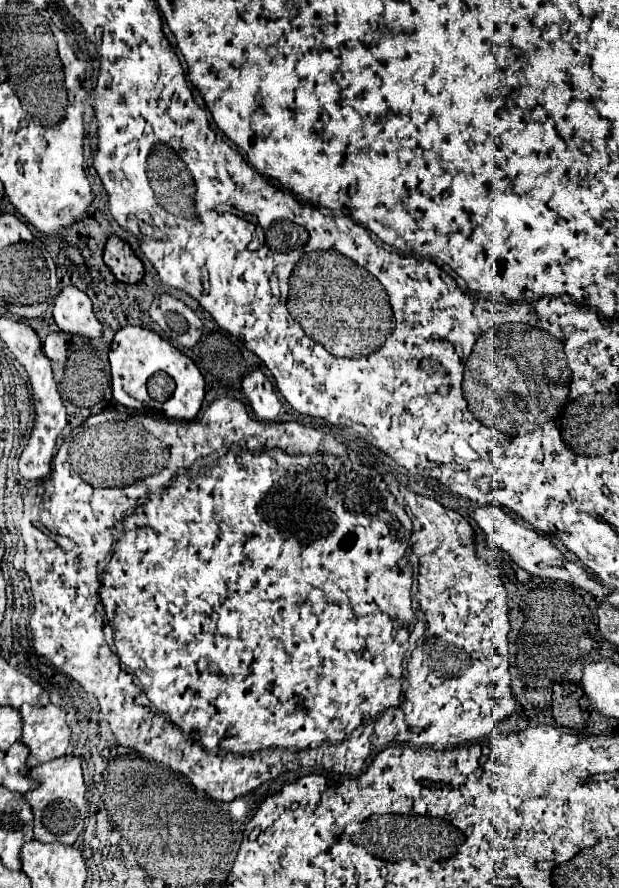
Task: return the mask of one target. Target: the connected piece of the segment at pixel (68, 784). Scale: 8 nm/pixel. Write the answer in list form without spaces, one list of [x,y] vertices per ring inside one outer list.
[[[62,756],[52,762],[40,764],[30,770],[30,776],[40,782],[38,788],[24,794],[26,802],[34,812],[34,836],[38,842],[62,842],[74,844],[80,834],[80,826],[74,826],[78,818],[86,816],[86,800],[84,800],[84,780],[82,780],[82,766],[80,758],[76,756]]]

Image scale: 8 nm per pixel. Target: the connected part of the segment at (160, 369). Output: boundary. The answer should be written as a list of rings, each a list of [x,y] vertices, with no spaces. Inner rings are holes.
[[[124,326],[110,344],[114,400],[132,410],[160,412],[174,420],[194,420],[204,400],[204,378],[196,364],[154,330]]]

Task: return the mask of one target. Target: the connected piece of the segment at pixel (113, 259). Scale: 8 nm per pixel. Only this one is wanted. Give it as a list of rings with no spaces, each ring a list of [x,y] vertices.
[[[118,236],[108,238],[104,246],[104,264],[112,270],[116,280],[124,284],[136,284],[144,274],[140,258],[134,254],[130,244]]]

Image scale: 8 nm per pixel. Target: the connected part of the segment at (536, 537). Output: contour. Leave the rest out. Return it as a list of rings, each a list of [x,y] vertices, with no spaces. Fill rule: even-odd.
[[[480,506],[474,512],[474,520],[485,534],[485,543],[489,548],[500,548],[504,552],[510,554],[510,558],[524,570],[528,570],[532,576],[544,576],[544,578],[552,578],[552,580],[560,580],[560,582],[568,582],[572,586],[578,588],[592,588],[594,580],[590,578],[590,574],[586,572],[586,568],[582,568],[580,564],[564,558],[564,554],[544,536],[540,536],[538,532],[518,524],[516,520],[512,520],[508,514],[504,514],[504,510],[500,506]]]

